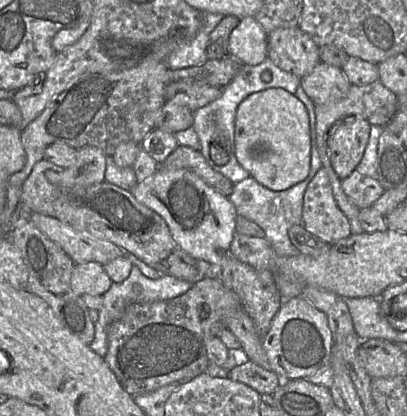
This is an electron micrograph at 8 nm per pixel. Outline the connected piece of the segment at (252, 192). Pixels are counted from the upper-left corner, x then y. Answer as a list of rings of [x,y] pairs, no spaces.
[[[301,85],[298,86],[295,97],[306,107],[309,115],[311,135],[311,162],[308,177],[284,191],[273,191],[257,182],[252,176],[235,184],[229,196],[233,203],[237,216],[242,216],[263,229],[266,239],[279,256],[294,256],[299,250],[291,242],[288,231],[294,225],[302,224],[303,199],[305,190],[315,174],[322,168],[322,162],[316,144],[316,115],[315,103],[309,98]]]

